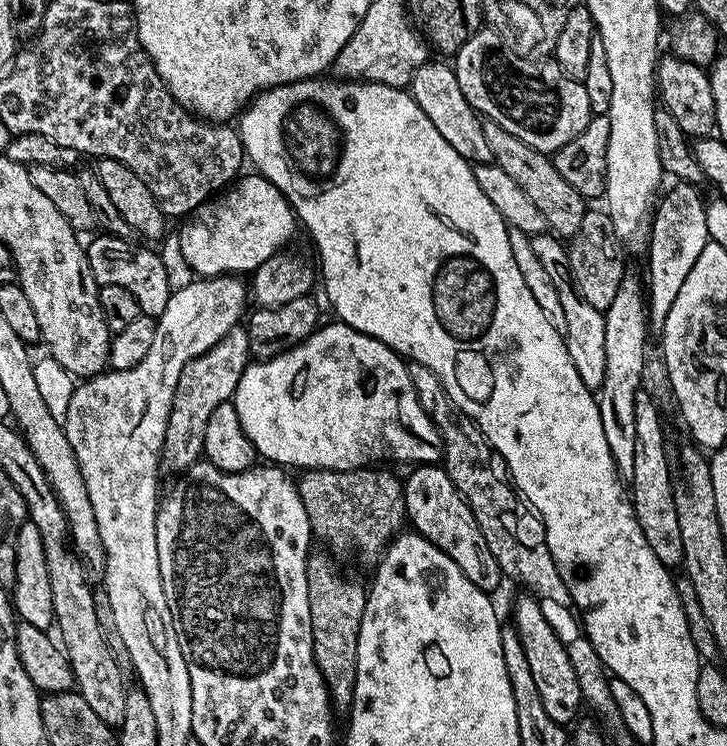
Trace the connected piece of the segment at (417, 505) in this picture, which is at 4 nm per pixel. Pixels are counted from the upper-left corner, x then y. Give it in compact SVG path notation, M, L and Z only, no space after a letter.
M421 464L413 467L412 472L403 481L404 511L411 527L425 536L431 544L438 546L447 554L454 566L474 582L484 592L495 593L495 588L502 581L502 573L494 554L490 554L490 546L486 546L486 538L482 538L482 530L464 501L460 491L450 482L447 472L436 464Z

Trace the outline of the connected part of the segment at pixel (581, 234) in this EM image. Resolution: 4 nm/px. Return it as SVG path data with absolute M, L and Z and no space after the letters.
M585 211L582 218L582 226L567 241L568 249L568 274L576 292L594 310L604 313L614 302L614 294L618 294L618 286L624 280L626 269L624 269L625 249L619 238L614 234L612 219L607 211L592 212Z

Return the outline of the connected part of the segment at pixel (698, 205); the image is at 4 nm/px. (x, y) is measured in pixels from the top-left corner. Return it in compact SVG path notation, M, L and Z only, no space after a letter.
M677 181L672 188L657 201L650 220L646 253L648 252L648 284L646 280L646 313L649 327L653 333L660 333L665 326L666 317L670 314L670 307L678 298L686 277L690 274L691 267L698 260L698 255L710 242L711 232L706 226L705 199L701 198L700 190L690 183Z

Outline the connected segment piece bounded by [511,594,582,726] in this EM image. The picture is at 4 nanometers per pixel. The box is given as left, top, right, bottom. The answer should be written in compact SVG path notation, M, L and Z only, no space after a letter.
M531 594L520 595L524 596L518 597L516 605L512 608L511 623L522 642L522 650L526 650L526 663L529 664L530 675L538 686L538 698L542 698L542 707L546 709L546 714L550 714L550 718L554 718L554 722L565 726L571 725L577 719L576 711L582 708L582 697L578 678L574 678L574 666L570 666L565 641L560 641L559 634L544 617L545 609L541 601Z

